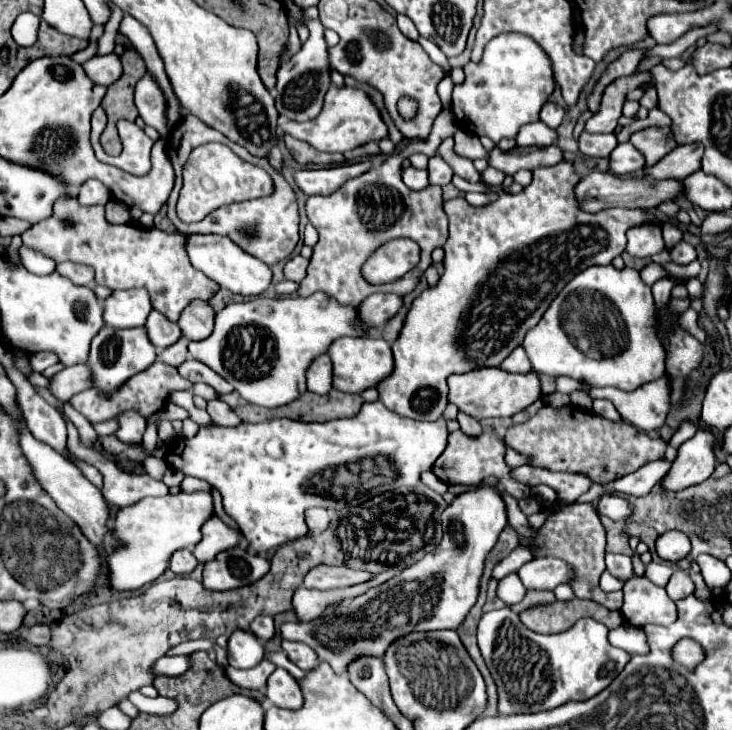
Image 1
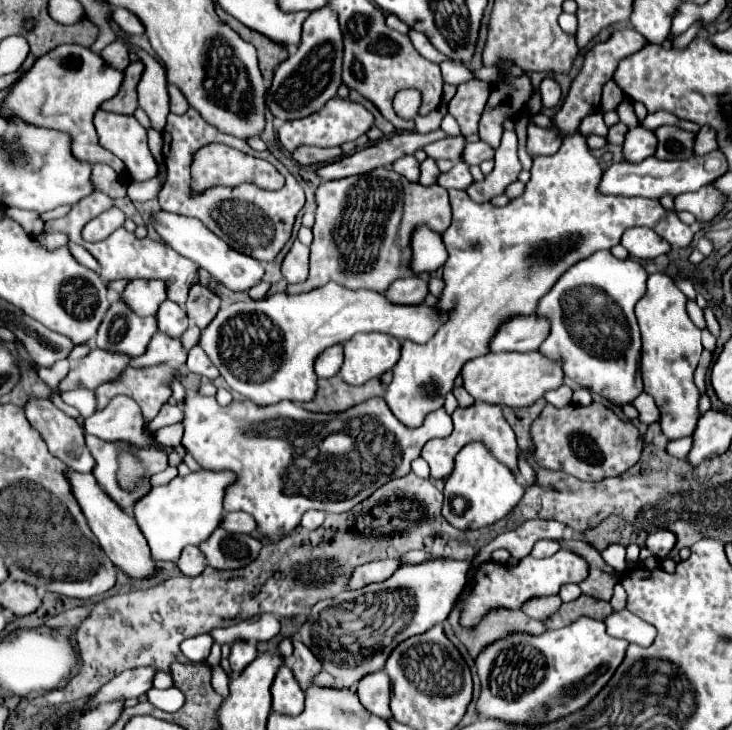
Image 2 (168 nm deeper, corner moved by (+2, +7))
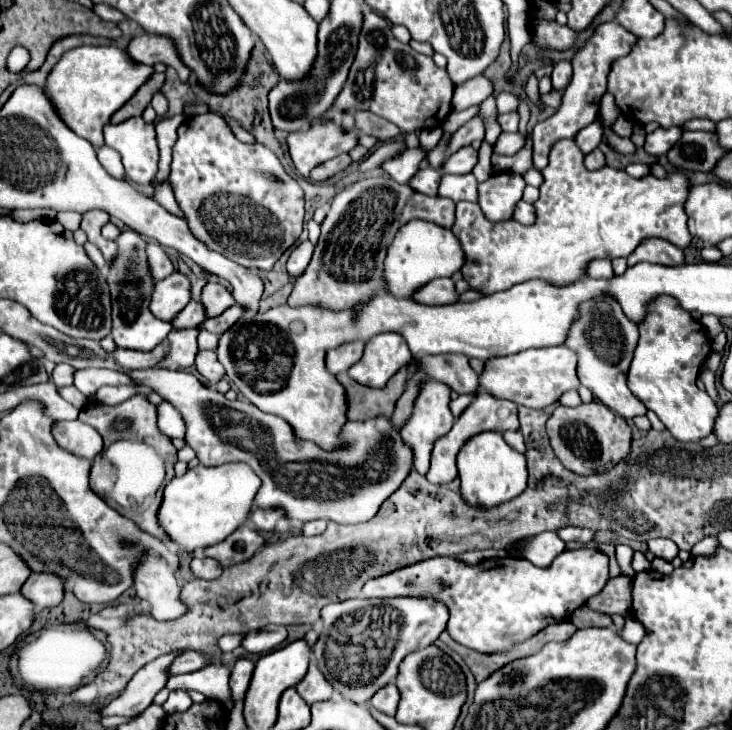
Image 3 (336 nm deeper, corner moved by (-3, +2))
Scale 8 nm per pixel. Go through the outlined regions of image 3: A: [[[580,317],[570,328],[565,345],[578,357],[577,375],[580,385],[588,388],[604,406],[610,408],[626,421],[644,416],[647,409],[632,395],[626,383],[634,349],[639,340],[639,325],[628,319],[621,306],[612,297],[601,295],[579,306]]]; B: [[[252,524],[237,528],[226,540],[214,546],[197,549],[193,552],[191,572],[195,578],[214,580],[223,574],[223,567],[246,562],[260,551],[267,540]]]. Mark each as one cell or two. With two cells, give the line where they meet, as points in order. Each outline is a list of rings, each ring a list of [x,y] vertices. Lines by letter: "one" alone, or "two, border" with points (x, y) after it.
A: one
B: two, border (203, 549), (202, 551), (206, 555), (216, 559), (223, 566)

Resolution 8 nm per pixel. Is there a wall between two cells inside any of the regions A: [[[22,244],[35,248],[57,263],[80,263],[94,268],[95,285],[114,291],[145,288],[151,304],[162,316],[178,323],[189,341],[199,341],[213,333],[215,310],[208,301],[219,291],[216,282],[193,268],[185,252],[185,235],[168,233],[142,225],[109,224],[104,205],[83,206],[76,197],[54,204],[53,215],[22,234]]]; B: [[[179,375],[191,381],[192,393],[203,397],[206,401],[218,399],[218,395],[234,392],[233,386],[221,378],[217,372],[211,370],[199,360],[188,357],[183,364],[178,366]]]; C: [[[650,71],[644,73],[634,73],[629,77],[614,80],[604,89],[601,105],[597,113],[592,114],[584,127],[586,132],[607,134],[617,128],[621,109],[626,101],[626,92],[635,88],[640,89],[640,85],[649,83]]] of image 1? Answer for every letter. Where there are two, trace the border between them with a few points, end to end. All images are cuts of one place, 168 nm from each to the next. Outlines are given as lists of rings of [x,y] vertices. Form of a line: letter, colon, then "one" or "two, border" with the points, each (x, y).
A: two, border (207, 301), (198, 298), (193, 299), (180, 312), (178, 322)
B: two, border (194, 384), (196, 382), (204, 382), (210, 385), (218, 394)
C: one

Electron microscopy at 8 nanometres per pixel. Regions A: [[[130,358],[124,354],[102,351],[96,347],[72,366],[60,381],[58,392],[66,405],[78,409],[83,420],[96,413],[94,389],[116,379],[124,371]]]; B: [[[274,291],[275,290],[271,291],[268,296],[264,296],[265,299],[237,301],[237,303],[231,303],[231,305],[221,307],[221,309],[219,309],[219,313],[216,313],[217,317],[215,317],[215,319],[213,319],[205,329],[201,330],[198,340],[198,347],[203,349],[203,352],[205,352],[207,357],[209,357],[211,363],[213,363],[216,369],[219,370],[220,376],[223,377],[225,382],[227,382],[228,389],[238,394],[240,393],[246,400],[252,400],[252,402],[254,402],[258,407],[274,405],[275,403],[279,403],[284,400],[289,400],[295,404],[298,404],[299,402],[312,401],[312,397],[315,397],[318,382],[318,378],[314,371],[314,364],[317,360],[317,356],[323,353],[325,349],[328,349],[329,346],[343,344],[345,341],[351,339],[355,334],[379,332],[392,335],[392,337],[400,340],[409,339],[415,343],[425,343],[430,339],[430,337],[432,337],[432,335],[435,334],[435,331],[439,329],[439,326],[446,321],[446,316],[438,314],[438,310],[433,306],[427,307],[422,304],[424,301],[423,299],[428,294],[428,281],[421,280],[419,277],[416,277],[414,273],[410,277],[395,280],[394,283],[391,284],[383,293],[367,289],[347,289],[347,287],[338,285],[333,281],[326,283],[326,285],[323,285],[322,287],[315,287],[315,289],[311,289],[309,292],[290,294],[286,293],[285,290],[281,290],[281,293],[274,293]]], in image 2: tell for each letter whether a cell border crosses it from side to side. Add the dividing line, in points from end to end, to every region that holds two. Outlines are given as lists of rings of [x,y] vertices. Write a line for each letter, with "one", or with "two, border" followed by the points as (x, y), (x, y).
A: two, border (93, 390), (79, 387), (65, 390), (60, 394)
B: two, border (381, 294), (393, 303), (421, 304)

